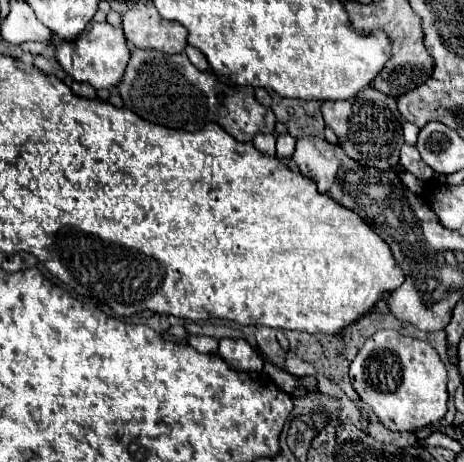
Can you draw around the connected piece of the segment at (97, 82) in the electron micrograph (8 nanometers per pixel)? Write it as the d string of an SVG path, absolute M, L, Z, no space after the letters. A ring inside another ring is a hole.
M91 21L85 31L73 41L61 41L55 45L55 59L65 73L69 73L79 83L91 83L95 89L111 89L117 87L127 61L131 57L131 49L125 41L121 27L111 27L107 21Z

